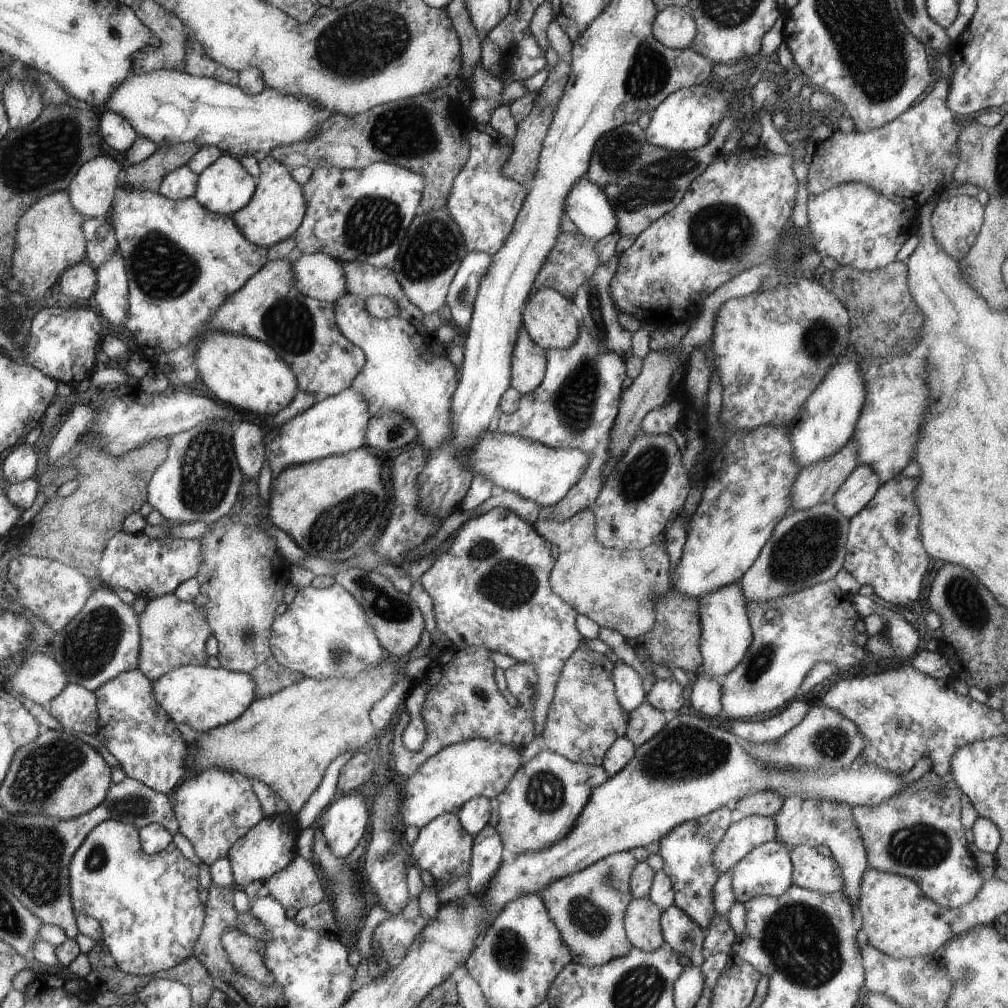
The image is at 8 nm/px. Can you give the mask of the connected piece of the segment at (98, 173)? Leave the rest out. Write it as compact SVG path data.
M104 154L85 162L78 169L67 193L86 219L106 219L113 208L116 188L120 186L120 164Z

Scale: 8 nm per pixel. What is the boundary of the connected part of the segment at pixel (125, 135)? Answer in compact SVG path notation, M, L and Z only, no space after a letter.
M103 112L99 118L98 128L104 142L116 152L126 152L139 137L133 125L117 112Z

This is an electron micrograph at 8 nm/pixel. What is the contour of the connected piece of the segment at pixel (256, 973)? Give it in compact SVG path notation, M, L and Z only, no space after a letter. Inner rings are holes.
M237 929L224 931L221 941L238 975L257 979L263 985L276 982L269 967L265 965L266 942Z

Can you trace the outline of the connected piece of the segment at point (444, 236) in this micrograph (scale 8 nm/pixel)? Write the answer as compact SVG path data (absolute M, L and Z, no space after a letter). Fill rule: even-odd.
M444 205L430 212L417 214L412 219L392 270L409 301L415 304L423 315L440 312L454 275L467 253L461 230Z

